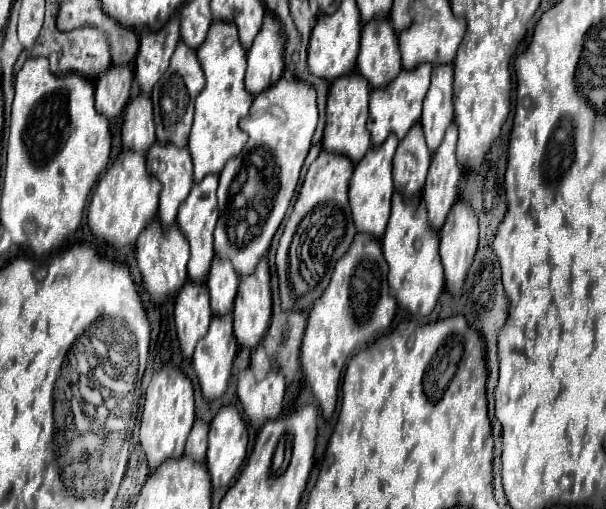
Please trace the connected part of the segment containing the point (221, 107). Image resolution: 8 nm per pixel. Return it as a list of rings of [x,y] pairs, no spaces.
[[[214,20],[214,24],[208,30],[208,38],[204,42],[204,46],[198,46],[196,50],[196,58],[200,62],[200,68],[204,70],[204,90],[200,90],[200,94],[196,96],[196,104],[194,104],[194,122],[192,122],[192,130],[190,130],[190,138],[188,138],[188,150],[192,154],[192,162],[194,162],[194,182],[200,182],[206,174],[220,174],[224,164],[234,158],[236,154],[240,154],[240,150],[244,148],[248,136],[244,132],[240,132],[238,128],[238,120],[244,118],[252,106],[252,94],[244,88],[244,72],[246,72],[246,50],[240,44],[238,38],[238,28],[234,22],[220,22]]]

